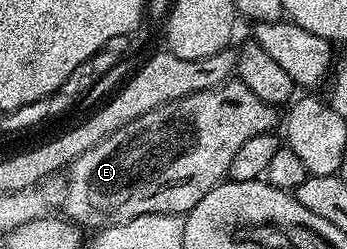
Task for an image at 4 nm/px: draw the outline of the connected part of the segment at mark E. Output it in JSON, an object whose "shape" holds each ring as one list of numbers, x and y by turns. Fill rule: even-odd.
{"shape":[[230,80,217,89,201,90,152,108,152,112,144,112,144,116,124,124,124,128,70,163,70,175,64,178,66,194,61,198,61,213,86,228,119,226,141,214,185,216,229,175,232,156,252,136,271,133,277,122,279,125,280,114,274,110,277,109,271,103,256,96,240,80]]}

